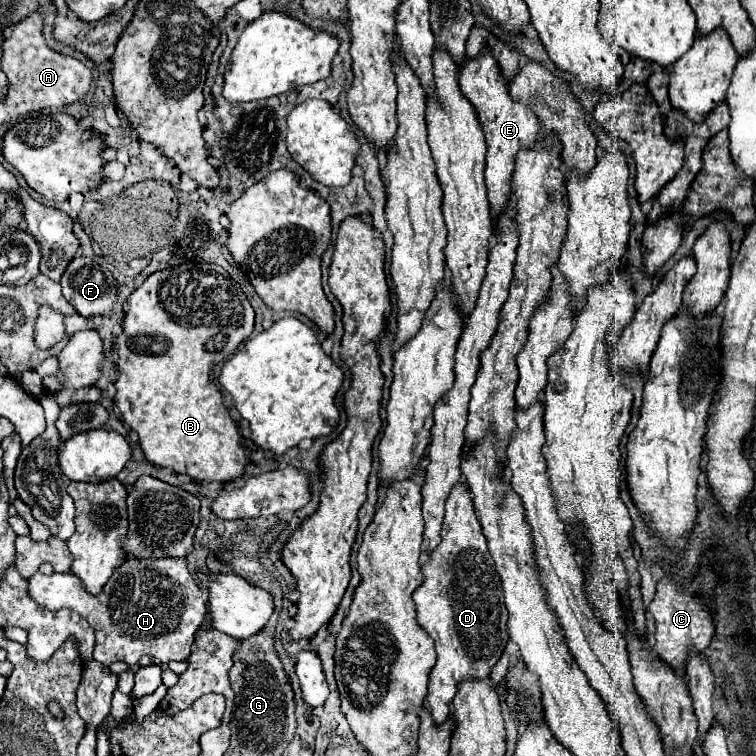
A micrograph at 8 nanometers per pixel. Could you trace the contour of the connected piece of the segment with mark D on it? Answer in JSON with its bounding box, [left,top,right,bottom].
[413,482,509,726]

